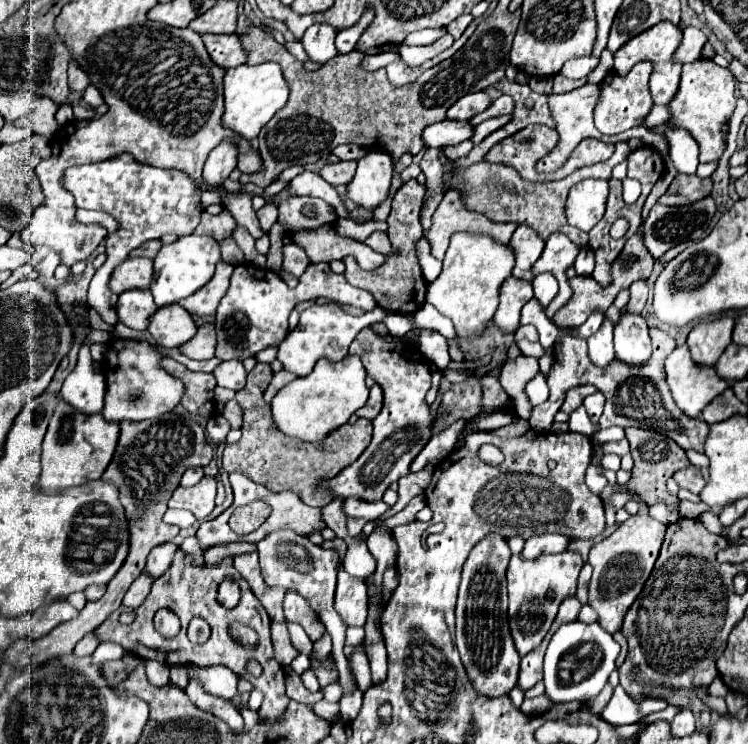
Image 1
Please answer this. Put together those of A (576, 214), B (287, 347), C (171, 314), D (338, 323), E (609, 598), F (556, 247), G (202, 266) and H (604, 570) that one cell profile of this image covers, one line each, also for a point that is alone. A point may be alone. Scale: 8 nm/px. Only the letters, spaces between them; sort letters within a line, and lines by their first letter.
A
B D
C
E H
F
G

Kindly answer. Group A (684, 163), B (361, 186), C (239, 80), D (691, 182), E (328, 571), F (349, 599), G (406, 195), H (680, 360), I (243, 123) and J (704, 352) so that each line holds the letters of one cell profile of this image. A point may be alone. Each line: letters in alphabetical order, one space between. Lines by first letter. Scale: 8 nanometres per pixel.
A
B
C I
D
E
F
G
H
J

